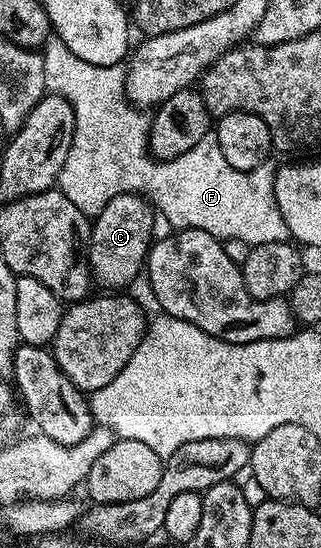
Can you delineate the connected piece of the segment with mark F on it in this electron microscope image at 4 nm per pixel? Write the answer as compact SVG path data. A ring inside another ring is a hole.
M56 35L50 36L45 42L41 58L46 90L54 97L67 99L75 111L71 151L67 151L67 163L63 163L59 171L56 188L60 189L63 195L67 195L67 199L71 199L71 203L75 203L75 207L79 207L79 211L83 211L86 217L97 217L99 211L103 211L103 207L107 207L107 203L115 199L115 195L140 193L160 216L161 213L165 216L166 223L173 225L169 227L174 230L207 231L222 243L242 241L245 247L290 240L287 223L275 203L275 169L272 164L260 165L246 173L235 171L235 167L231 167L231 163L223 159L223 151L219 151L219 143L213 135L195 143L191 151L179 155L173 161L159 161L149 152L150 114L132 104L125 95L124 64L87 63L87 59L79 59L79 55L75 55L75 51L71 51L71 47L67 47L67 43L63 43L63 39Z

